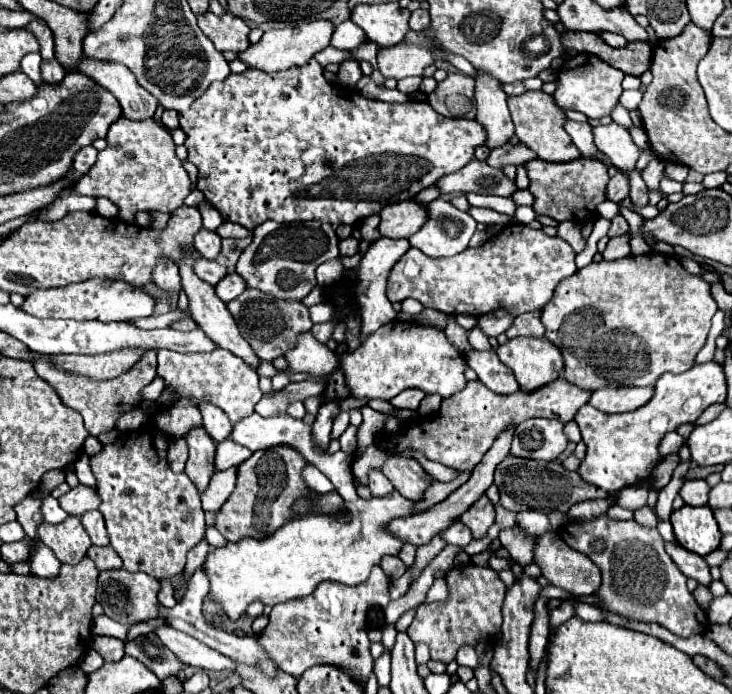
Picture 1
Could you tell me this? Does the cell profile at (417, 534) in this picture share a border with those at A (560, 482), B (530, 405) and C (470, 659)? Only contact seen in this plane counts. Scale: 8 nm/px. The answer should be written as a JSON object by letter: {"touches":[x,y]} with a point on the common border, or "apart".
{"A":{"touches":[497,467]},"B":{"touches":[492,443]},"C":"apart"}

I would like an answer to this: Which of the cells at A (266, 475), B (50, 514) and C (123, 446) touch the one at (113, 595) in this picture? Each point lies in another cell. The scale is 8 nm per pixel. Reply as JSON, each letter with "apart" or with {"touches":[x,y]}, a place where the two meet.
{"A":"apart","B":"apart","C":{"touches":[142,572]}}

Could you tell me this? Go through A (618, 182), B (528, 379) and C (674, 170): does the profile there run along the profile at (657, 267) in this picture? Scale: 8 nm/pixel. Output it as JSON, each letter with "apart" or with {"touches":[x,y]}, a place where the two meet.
{"A":"apart","B":{"touches":[560,352]},"C":"apart"}

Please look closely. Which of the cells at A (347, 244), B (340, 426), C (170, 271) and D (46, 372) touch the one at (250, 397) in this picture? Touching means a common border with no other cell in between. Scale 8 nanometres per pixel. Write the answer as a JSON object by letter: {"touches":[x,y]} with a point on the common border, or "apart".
{"A":"apart","B":"apart","C":"apart","D":{"touches":[156,362]}}

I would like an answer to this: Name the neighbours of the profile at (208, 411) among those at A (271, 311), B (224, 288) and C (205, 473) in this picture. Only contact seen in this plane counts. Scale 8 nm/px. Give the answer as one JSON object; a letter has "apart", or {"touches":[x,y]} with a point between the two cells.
{"A":"apart","B":"apart","C":{"touches":[208,435]}}

